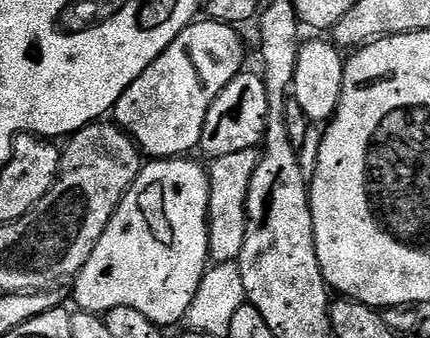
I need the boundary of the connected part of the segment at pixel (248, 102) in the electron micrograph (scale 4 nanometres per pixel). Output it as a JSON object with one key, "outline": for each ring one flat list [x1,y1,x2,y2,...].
{"outline":[[250,71,237,74,223,91,211,103,211,111,207,111,207,119,203,119,203,135,199,146,206,158,212,159,223,155,232,155,234,151,257,149,265,140,265,128,269,118,267,107,267,87,264,76,257,77]]}

